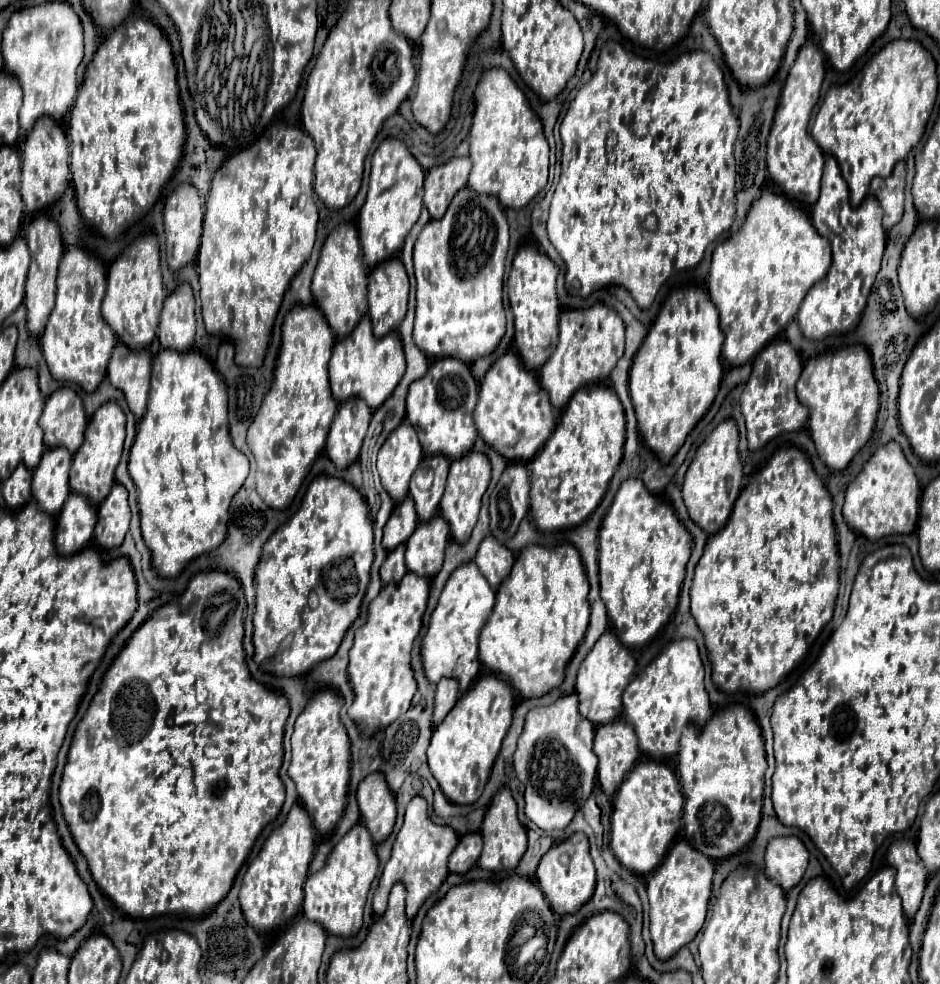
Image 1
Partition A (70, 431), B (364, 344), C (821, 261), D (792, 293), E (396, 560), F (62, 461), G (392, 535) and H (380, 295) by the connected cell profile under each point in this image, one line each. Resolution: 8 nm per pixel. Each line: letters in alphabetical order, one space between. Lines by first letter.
A
B
C D
E
F
G
H

